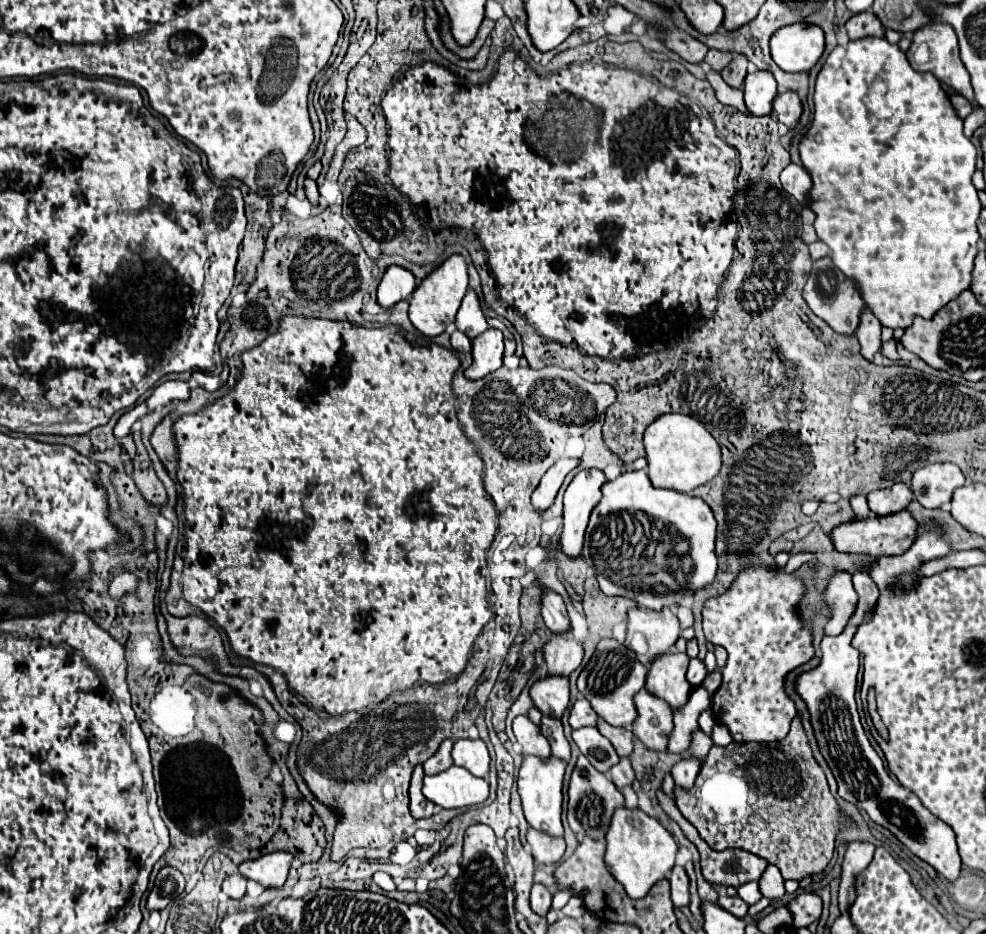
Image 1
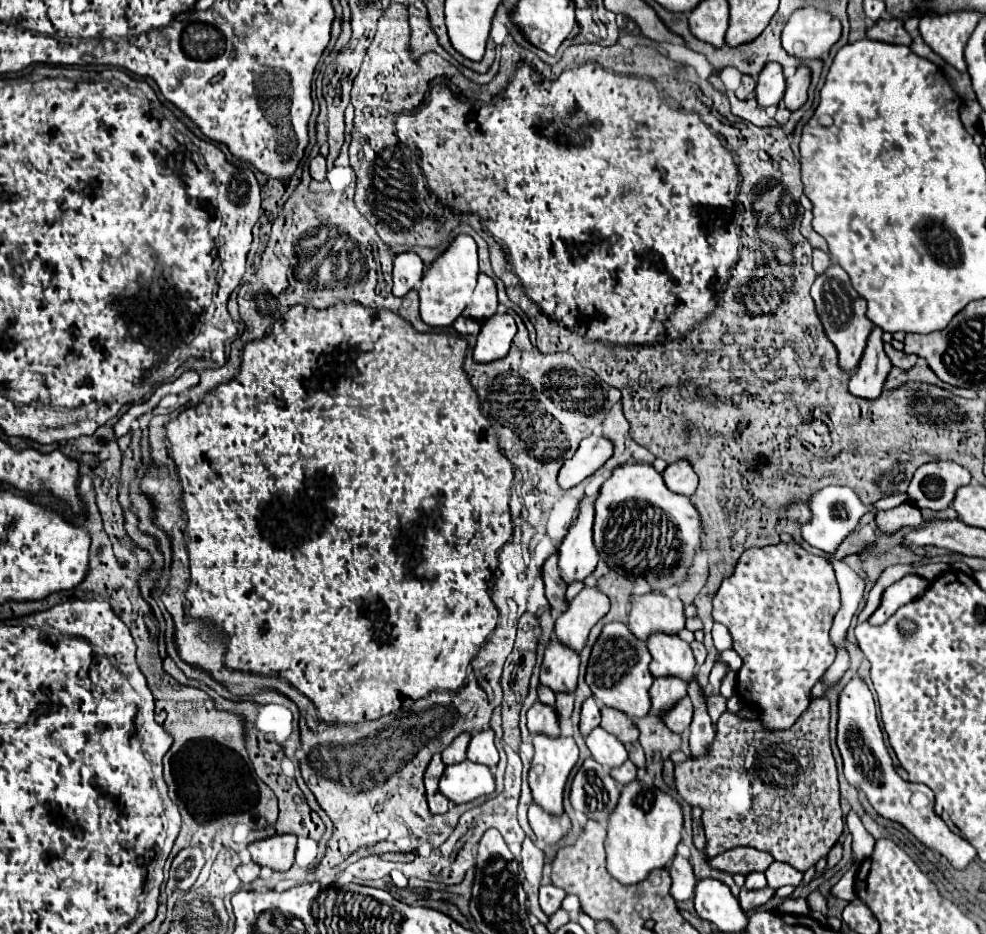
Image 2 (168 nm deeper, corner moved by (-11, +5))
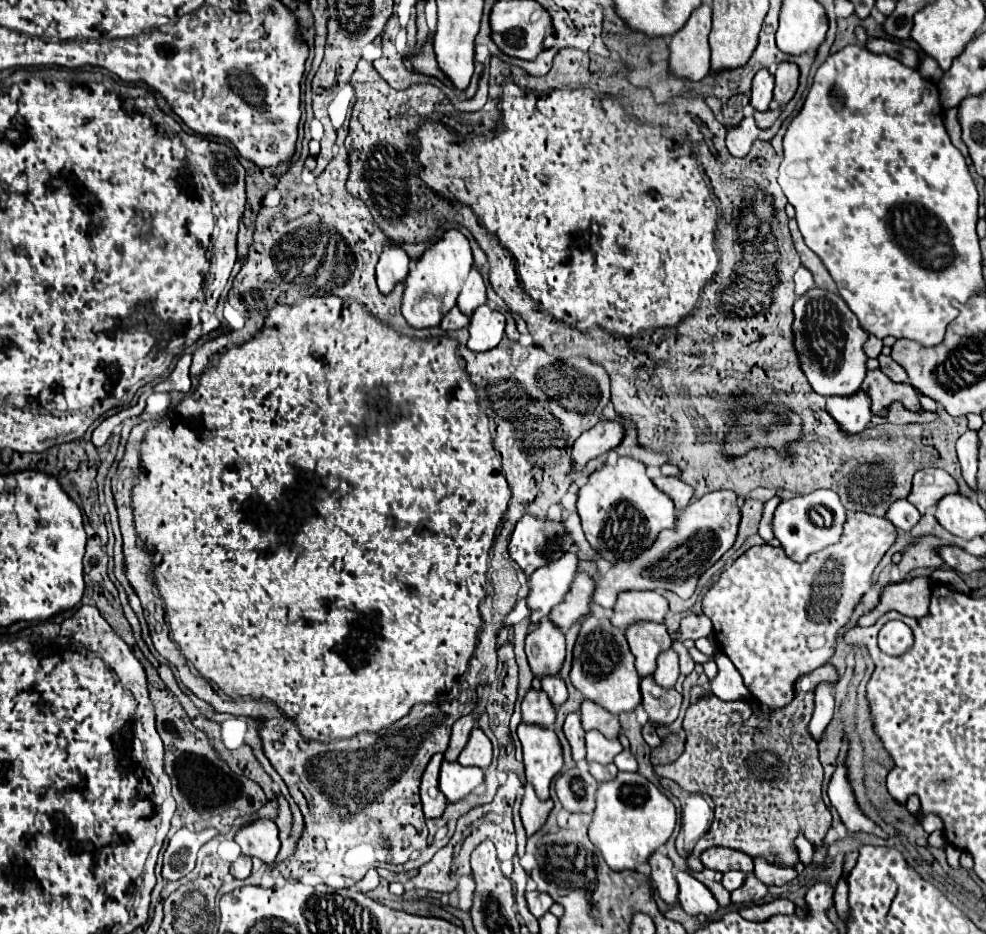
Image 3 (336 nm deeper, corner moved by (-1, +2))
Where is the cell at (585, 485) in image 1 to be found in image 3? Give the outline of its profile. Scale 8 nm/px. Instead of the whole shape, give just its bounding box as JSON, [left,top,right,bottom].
[526,548,576,624]

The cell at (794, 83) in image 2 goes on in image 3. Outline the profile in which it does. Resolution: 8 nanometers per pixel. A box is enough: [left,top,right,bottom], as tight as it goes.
[774,62,800,102]

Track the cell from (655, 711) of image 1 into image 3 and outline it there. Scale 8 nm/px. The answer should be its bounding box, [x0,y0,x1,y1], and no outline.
[654,648,680,688]

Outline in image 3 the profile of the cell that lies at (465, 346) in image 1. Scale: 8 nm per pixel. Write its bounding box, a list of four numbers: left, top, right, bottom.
[440,306,468,330]

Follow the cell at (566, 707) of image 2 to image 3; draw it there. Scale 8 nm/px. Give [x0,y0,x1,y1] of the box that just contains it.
[542,674,568,706]

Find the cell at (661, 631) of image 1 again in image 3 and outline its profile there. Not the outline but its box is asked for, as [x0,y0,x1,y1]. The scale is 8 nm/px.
[612,592,668,630]

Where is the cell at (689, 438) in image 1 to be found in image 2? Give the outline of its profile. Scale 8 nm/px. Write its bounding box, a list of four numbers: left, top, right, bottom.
[662,459,698,497]

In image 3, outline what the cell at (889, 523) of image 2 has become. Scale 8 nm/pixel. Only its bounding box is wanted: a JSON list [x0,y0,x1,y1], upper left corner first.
[702,512,896,708]

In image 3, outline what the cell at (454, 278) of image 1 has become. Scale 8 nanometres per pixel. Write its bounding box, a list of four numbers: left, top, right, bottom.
[402,230,472,328]

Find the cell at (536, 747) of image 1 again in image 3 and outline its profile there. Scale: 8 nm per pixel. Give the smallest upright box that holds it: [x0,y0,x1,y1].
[522,690,556,726]

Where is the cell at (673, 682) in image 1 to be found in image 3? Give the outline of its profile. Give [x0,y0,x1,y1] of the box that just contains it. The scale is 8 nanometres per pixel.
[626,622,672,676]

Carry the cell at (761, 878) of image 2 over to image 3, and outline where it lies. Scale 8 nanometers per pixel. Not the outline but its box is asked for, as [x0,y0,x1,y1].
[722,872,746,892]

